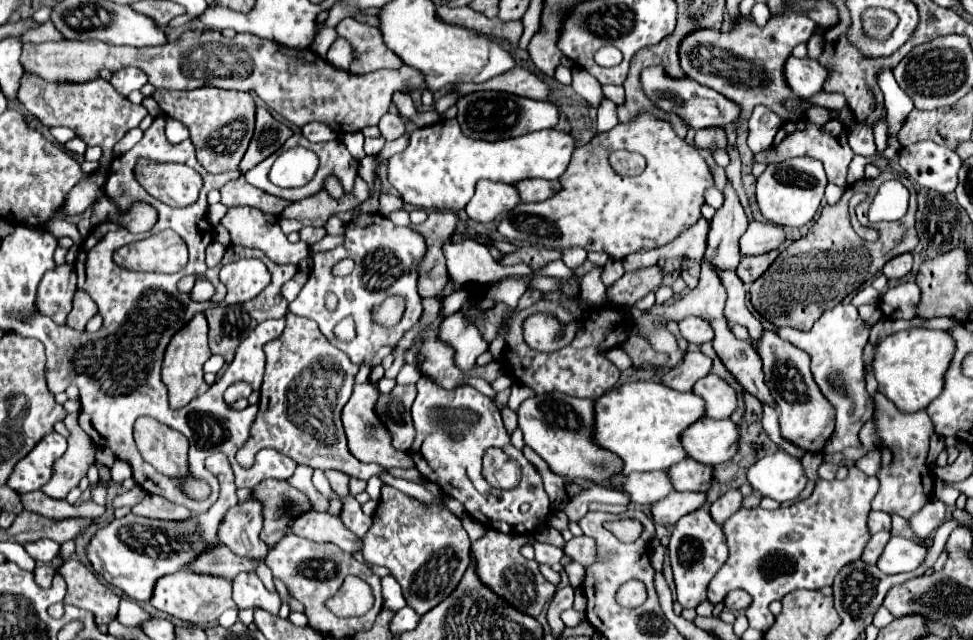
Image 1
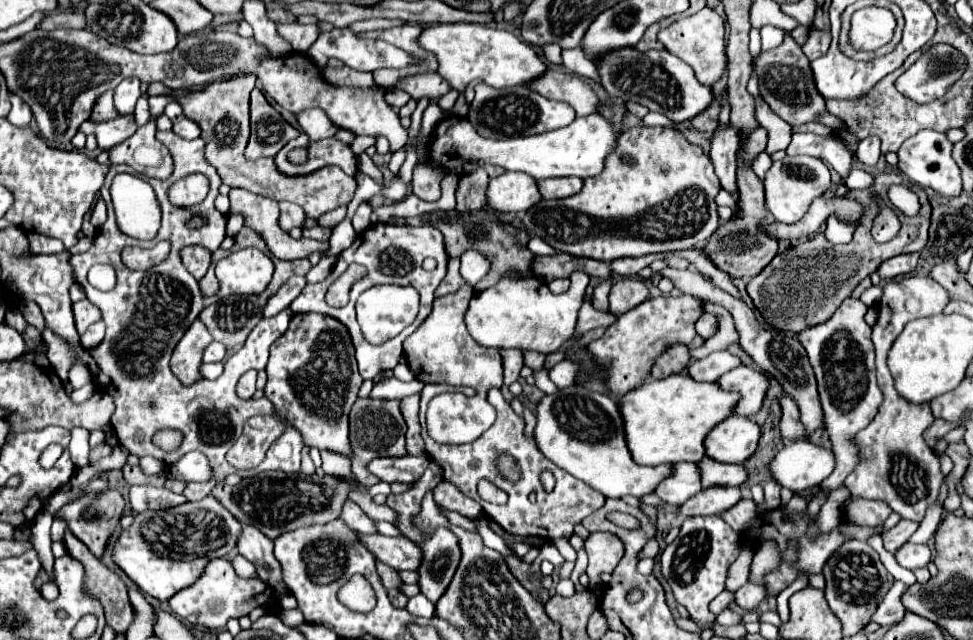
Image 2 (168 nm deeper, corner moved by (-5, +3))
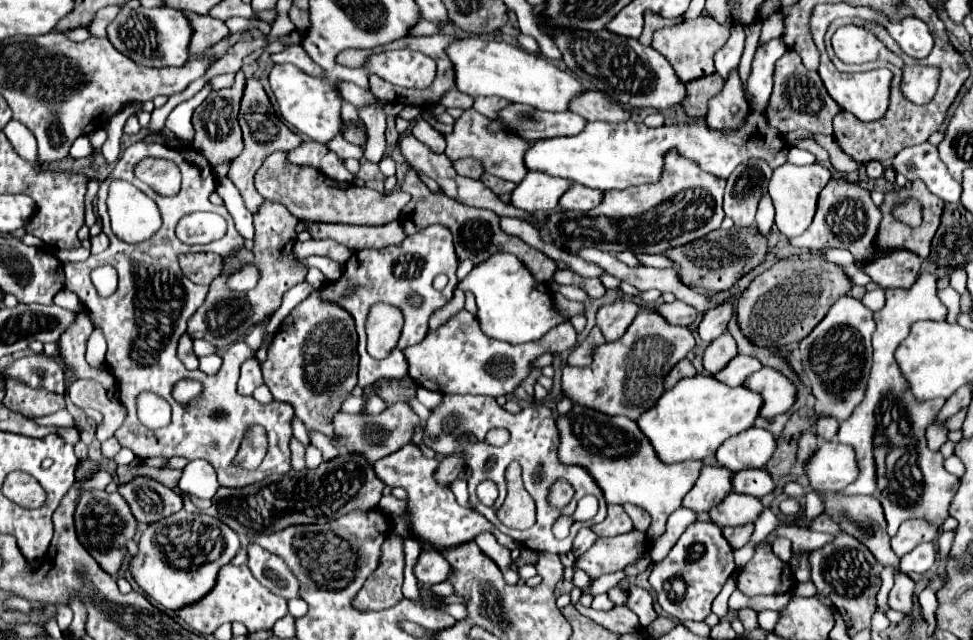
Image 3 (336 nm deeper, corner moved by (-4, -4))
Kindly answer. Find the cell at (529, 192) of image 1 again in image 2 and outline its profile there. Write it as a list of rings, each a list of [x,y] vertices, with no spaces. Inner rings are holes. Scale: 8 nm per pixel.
[[[547,178],[547,180],[539,180],[537,182],[539,192],[545,200],[551,198],[565,198],[571,194],[577,194],[583,186],[581,178]]]

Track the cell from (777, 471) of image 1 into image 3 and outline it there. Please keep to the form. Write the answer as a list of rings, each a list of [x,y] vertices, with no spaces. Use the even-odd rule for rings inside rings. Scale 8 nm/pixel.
[[[826,441],[806,463],[808,487],[820,491],[844,491],[858,477],[856,453],[850,445]]]

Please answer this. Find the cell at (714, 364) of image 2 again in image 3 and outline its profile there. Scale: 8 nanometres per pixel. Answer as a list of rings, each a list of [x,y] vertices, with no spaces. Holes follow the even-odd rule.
[[[736,355],[722,371],[716,373],[718,381],[724,381],[726,385],[742,385],[744,379],[748,375],[752,375],[754,371],[762,369],[762,363],[756,357],[746,357],[746,355]]]

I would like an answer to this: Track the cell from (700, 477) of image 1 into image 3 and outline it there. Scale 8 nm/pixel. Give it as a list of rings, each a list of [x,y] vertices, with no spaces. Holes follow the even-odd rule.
[[[748,469],[748,471],[734,473],[732,485],[736,493],[746,493],[746,495],[756,495],[756,497],[770,495],[776,487],[772,475],[766,469]]]

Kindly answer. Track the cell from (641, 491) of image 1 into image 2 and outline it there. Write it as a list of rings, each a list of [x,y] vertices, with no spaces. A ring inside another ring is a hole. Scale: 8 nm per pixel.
[[[677,462],[671,464],[669,478],[663,478],[655,488],[655,496],[659,496],[665,504],[679,506],[699,490],[701,490],[701,482],[697,474],[697,464]]]

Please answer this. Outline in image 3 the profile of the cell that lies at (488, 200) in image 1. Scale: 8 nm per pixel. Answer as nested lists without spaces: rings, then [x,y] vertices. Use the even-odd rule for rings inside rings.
[[[530,171],[522,183],[516,185],[512,191],[512,205],[524,209],[528,213],[552,211],[560,197],[574,185],[570,179],[552,177],[542,171]]]

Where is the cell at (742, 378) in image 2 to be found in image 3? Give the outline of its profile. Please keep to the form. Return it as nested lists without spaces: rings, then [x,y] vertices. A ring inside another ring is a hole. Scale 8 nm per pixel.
[[[764,367],[752,373],[744,385],[748,385],[748,389],[756,389],[756,393],[764,397],[764,409],[760,415],[766,419],[786,413],[796,403],[796,385],[774,367]]]

